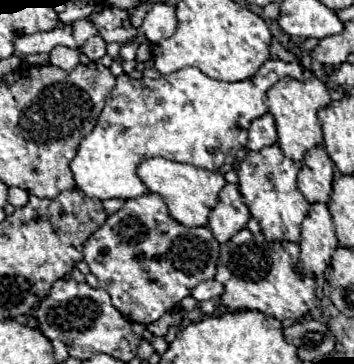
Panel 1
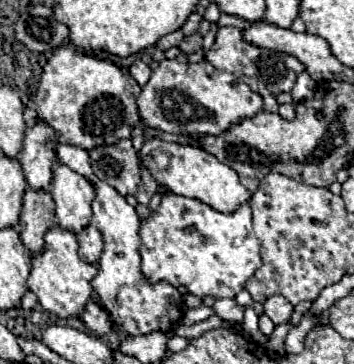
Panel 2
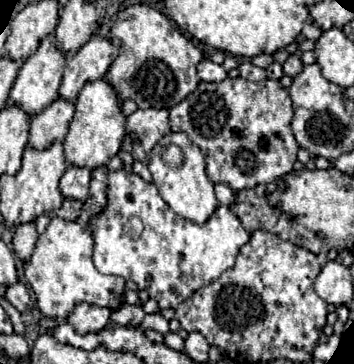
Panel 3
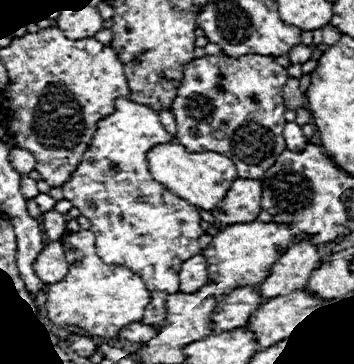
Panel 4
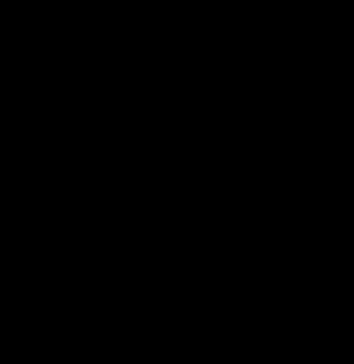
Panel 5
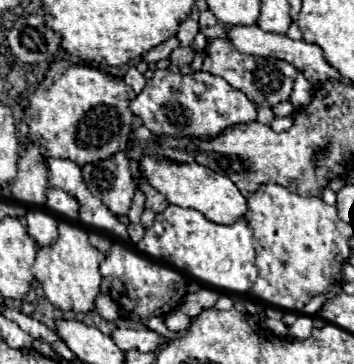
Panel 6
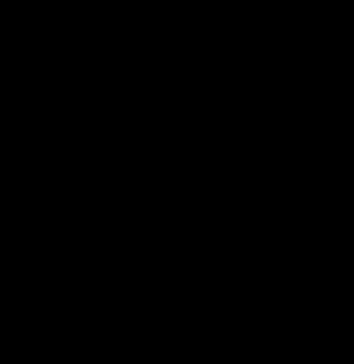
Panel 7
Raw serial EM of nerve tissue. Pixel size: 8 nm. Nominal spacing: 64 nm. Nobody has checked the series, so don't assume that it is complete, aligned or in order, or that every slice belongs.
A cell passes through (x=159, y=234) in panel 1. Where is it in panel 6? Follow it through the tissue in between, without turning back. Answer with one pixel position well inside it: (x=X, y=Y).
(x=199, y=106)

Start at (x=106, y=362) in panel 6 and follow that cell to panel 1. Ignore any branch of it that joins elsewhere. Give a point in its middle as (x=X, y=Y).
(x=300, y=16)

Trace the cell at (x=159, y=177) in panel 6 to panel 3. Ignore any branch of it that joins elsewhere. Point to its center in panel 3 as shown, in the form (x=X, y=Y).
(x=187, y=190)

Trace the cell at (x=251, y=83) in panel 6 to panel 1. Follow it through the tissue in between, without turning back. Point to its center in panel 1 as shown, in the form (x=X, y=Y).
(x=82, y=317)

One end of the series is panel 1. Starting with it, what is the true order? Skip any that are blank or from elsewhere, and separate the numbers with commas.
1, 4, 3, 2, 6

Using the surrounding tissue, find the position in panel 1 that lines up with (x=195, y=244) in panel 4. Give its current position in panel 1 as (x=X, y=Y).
(x=236, y=149)

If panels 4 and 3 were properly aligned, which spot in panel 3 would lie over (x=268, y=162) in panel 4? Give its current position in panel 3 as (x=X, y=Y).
(x=188, y=100)

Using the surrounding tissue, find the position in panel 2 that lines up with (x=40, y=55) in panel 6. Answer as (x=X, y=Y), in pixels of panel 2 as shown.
(x=44, y=46)

